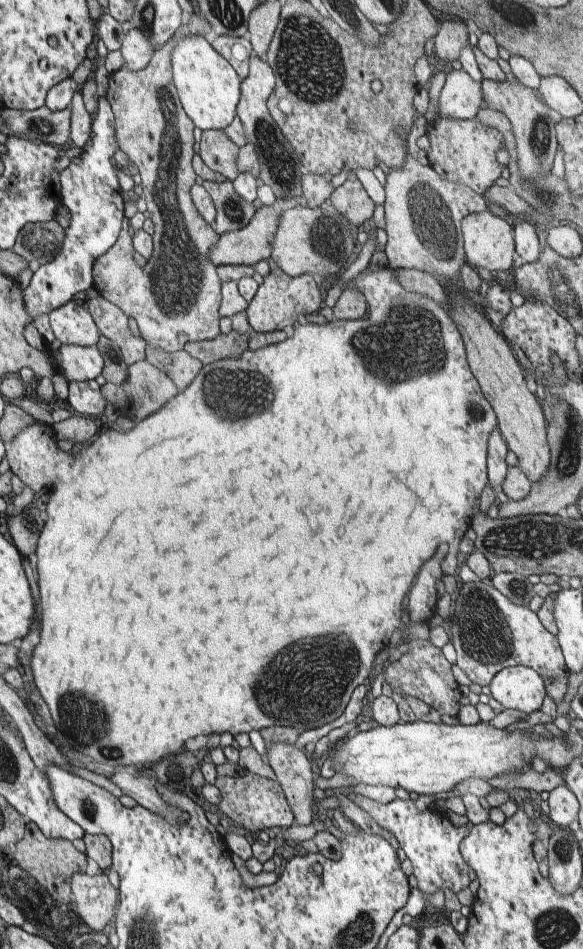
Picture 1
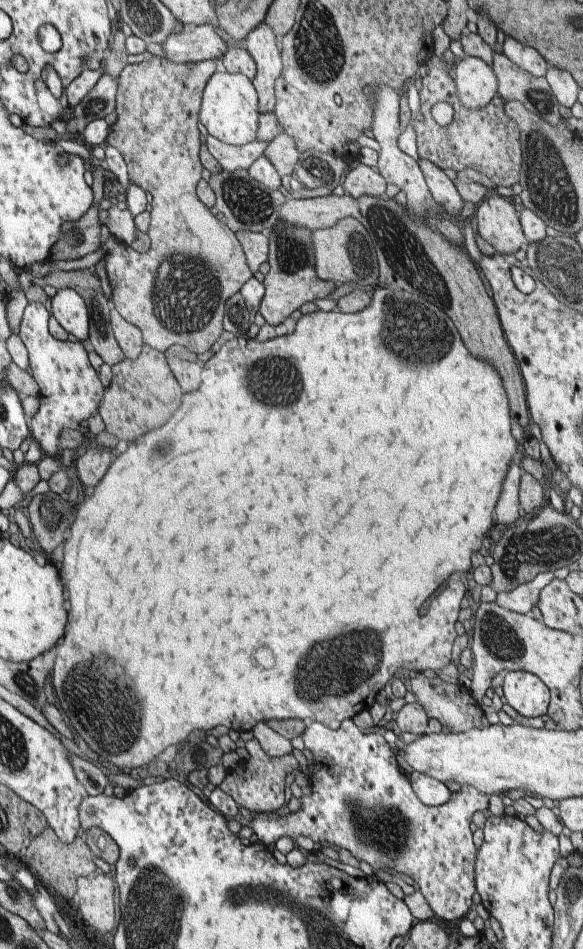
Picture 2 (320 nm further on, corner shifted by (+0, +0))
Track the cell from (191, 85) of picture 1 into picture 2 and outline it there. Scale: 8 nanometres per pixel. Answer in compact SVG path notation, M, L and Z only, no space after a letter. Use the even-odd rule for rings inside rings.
M221 67L215 71L203 90L199 120L209 135L229 145L244 146L257 140L259 96L253 81L242 73L229 73Z

